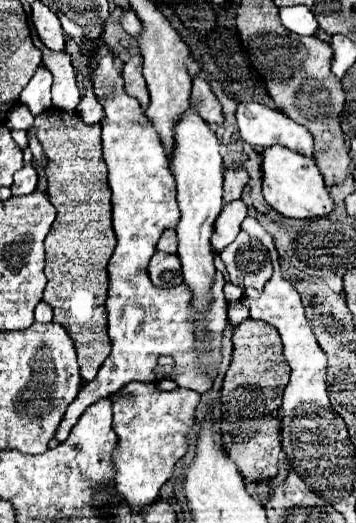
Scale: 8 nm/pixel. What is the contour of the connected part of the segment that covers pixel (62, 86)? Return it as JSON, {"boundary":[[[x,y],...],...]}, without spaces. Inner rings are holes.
{"boundary":[[[33,38],[33,44],[43,52],[43,64],[53,74],[53,106],[65,112],[75,112],[81,92],[77,88],[71,56],[67,52],[51,52],[39,38]]]}

